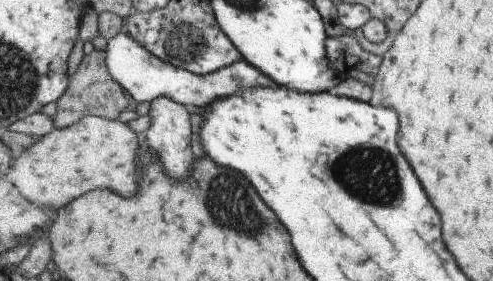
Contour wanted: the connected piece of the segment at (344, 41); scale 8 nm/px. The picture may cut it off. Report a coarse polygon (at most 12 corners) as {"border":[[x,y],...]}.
{"border":[[346,32],[325,38],[335,77],[372,86],[381,56]]}

